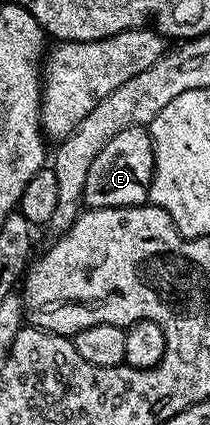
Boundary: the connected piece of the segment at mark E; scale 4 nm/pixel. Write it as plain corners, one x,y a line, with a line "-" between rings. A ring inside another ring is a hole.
131,126
113,136
113,140
109,140
105,148
97,152
85,180
83,202
96,210
110,206
144,205
151,192
151,177
154,171
155,157
150,133
146,129

